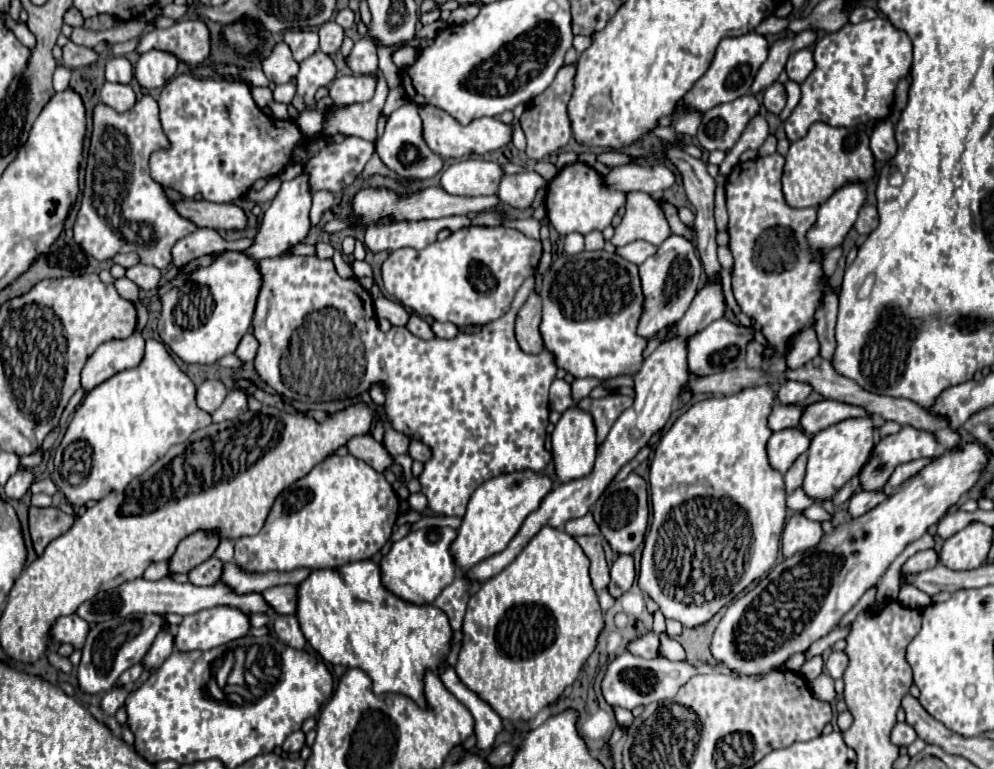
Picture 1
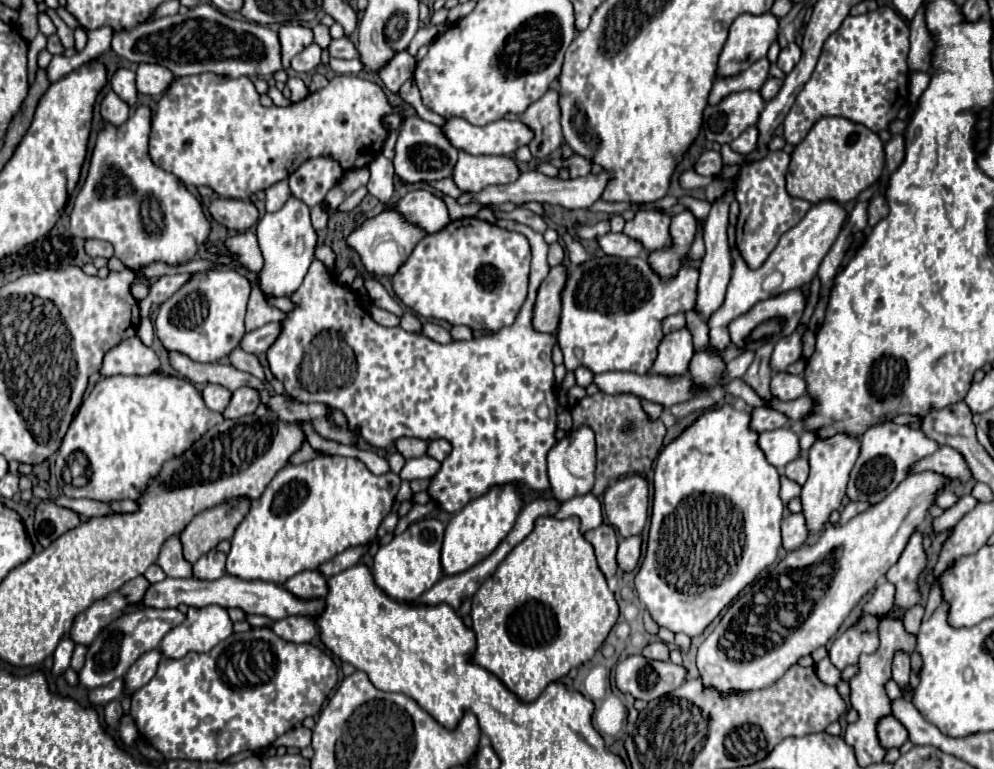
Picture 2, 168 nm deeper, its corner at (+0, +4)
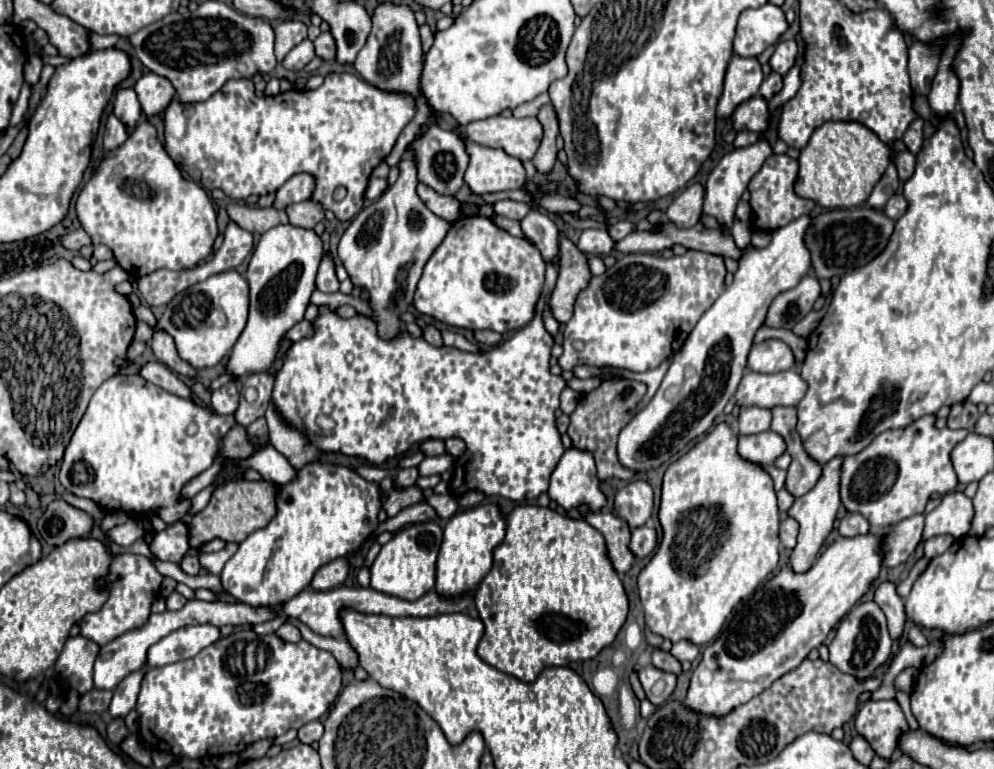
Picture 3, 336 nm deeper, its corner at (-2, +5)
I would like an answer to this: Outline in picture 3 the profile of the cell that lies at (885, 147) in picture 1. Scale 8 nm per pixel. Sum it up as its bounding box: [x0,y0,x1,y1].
[892,149,916,181]

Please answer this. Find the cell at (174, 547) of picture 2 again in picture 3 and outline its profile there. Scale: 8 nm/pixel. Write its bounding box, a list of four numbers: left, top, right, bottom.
[180,553,198,575]

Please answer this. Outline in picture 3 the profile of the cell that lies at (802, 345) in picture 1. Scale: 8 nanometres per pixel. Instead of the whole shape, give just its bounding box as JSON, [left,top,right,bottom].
[748,339,794,373]

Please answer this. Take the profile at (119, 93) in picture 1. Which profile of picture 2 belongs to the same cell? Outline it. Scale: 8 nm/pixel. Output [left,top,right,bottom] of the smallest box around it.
[100,92,130,126]

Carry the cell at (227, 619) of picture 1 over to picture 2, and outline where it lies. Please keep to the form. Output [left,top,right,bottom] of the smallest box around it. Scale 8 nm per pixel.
[160,606,232,660]

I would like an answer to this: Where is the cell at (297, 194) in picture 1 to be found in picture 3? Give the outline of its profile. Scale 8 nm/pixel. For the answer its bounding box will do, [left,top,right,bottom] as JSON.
[228,223,322,377]

